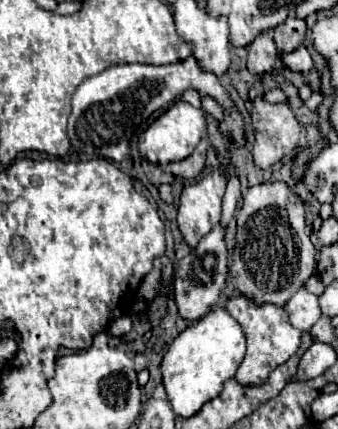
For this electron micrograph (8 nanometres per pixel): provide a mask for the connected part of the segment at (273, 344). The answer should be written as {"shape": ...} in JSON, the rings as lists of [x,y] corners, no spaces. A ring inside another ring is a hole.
{"shape":[[[235,296],[235,298],[227,300],[225,310],[241,324],[243,334],[247,338],[247,354],[235,374],[235,380],[239,384],[243,384],[243,386],[263,384],[271,370],[275,370],[279,364],[287,362],[297,352],[297,348],[301,344],[301,330],[297,330],[289,324],[287,312],[283,308],[273,306],[273,304],[257,306],[255,302],[251,302],[245,296]]]}

